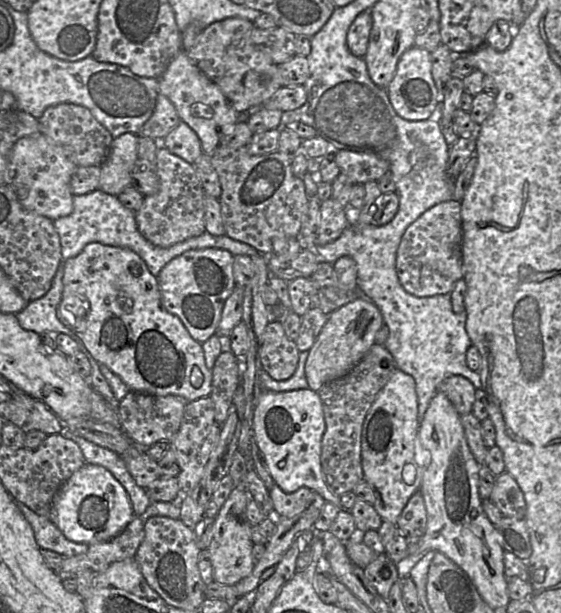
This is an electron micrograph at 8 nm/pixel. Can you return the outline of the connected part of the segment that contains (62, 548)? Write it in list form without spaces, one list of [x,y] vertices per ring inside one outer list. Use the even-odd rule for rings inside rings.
[[[16,502],[21,513],[31,525],[35,540],[40,549],[48,549],[63,557],[85,553],[88,545],[67,539],[48,517],[36,514],[21,502]]]

